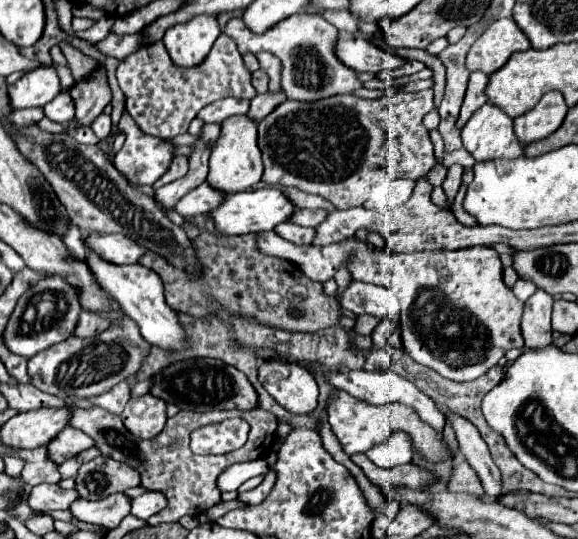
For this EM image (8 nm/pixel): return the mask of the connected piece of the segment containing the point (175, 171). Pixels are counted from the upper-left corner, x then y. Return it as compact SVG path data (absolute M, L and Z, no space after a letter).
M179 155L179 157L173 159L169 171L167 171L159 181L153 183L153 187L163 187L163 185L167 185L167 183L171 183L171 181L175 181L175 179L181 179L181 177L187 175L187 171L189 171L189 161L187 161L187 157Z

